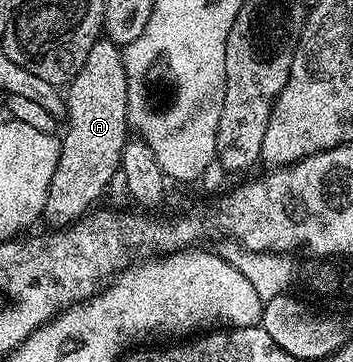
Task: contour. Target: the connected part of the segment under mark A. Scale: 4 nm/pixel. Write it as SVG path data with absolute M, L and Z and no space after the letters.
M100 37L89 49L81 73L66 88L66 123L67 136L61 139L59 160L53 169L53 181L49 181L41 216L51 229L66 229L88 214L120 170L123 147L129 138L127 78L121 47L106 37Z

